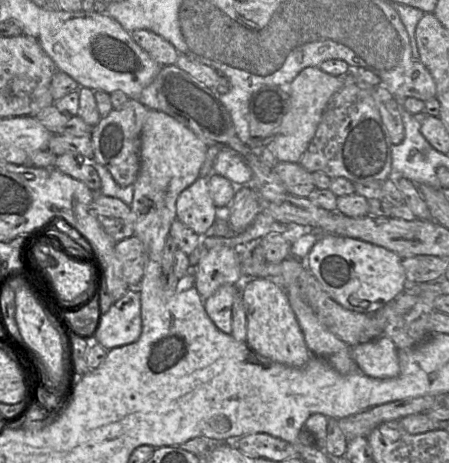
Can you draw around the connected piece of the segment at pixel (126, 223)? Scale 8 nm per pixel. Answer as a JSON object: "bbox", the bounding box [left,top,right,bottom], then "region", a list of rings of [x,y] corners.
{"bbox":[94,194,134,242],"region":[[[95,194],[94,216],[115,242],[134,236],[134,214],[131,207],[120,199]]]}

